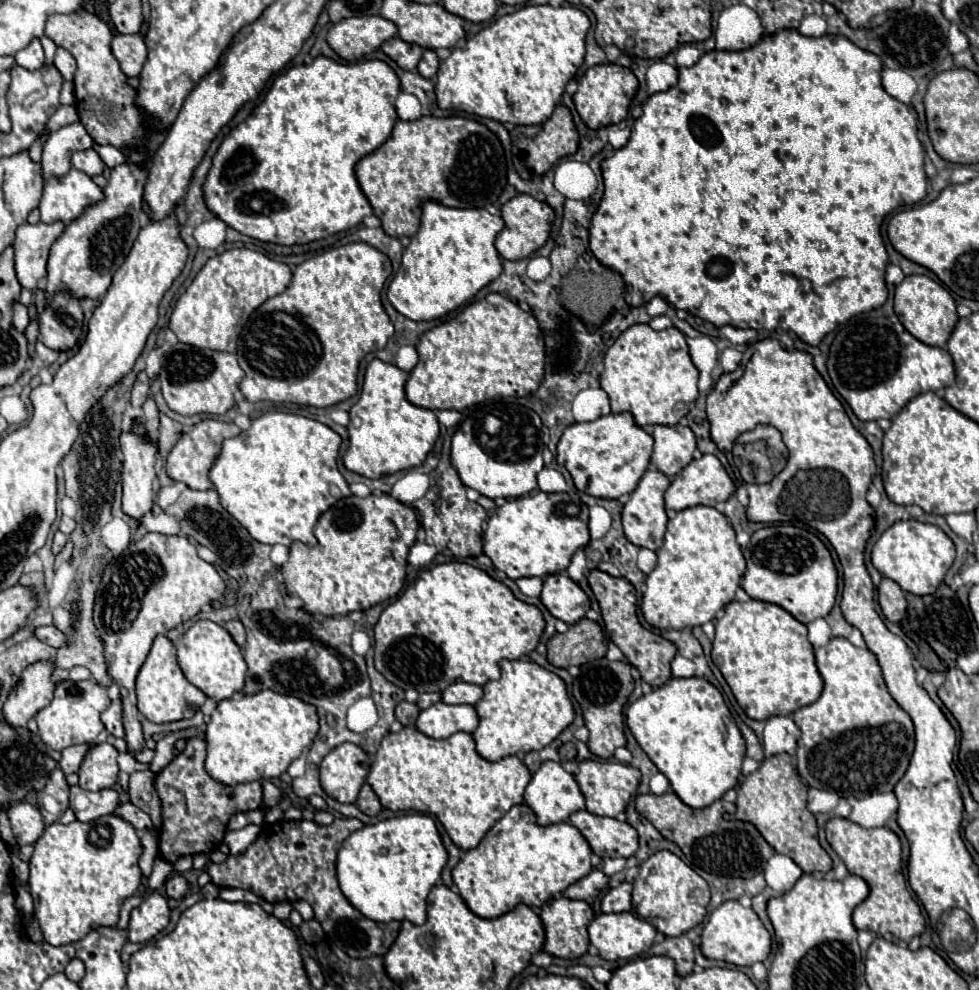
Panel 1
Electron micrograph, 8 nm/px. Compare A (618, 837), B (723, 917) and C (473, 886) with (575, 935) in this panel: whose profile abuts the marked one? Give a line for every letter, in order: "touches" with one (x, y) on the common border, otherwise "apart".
A: apart
B: apart
C: touches (551, 898)

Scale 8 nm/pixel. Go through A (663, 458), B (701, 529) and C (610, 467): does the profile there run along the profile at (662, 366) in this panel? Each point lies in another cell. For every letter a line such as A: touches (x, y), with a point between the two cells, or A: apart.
A: touches (668, 425)
B: apart
C: touches (632, 416)

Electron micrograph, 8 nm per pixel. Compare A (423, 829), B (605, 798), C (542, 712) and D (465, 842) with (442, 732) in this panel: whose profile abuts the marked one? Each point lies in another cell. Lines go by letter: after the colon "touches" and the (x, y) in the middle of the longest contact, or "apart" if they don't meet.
A: apart
B: apart
C: touches (478, 718)
D: touches (440, 738)

